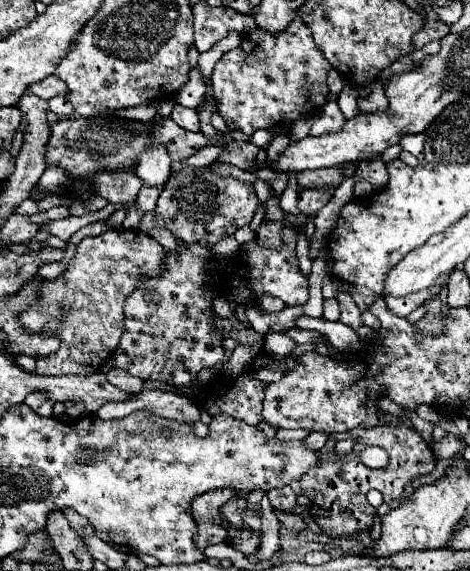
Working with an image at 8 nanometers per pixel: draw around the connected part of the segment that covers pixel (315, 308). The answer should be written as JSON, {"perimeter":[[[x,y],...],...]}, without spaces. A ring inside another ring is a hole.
{"perimeter":[[[310,275],[312,287],[310,287],[310,301],[306,305],[300,307],[300,315],[308,315],[308,317],[322,317],[322,279],[318,275]]]}

